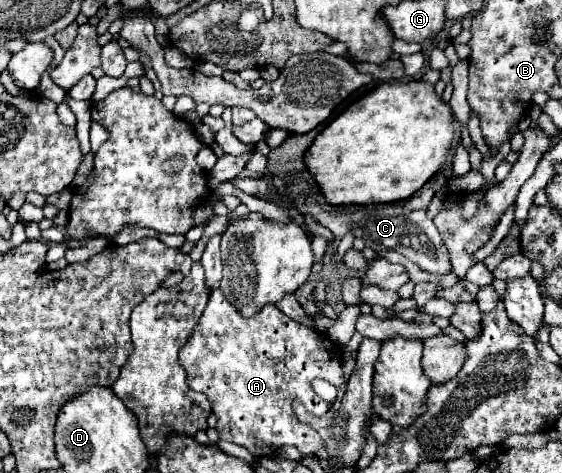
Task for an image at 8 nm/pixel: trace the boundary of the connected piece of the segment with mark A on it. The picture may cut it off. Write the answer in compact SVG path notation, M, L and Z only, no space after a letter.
M220 289L210 295L210 301L196 329L192 331L188 343L180 349L180 365L186 369L188 387L192 391L202 391L212 403L212 413L218 417L216 431L220 439L246 447L254 457L270 455L270 449L280 449L286 445L298 447L302 455L312 455L318 451L318 447L324 447L322 437L310 425L298 421L292 411L292 401L300 399L315 416L320 417L328 413L333 403L316 395L310 383L312 379L320 377L332 383L334 387L344 387L346 381L342 379L340 359L342 351L338 343L334 343L324 333L318 333L316 329L292 321L290 317L280 313L276 305L266 305L260 313L246 319L224 299Z

